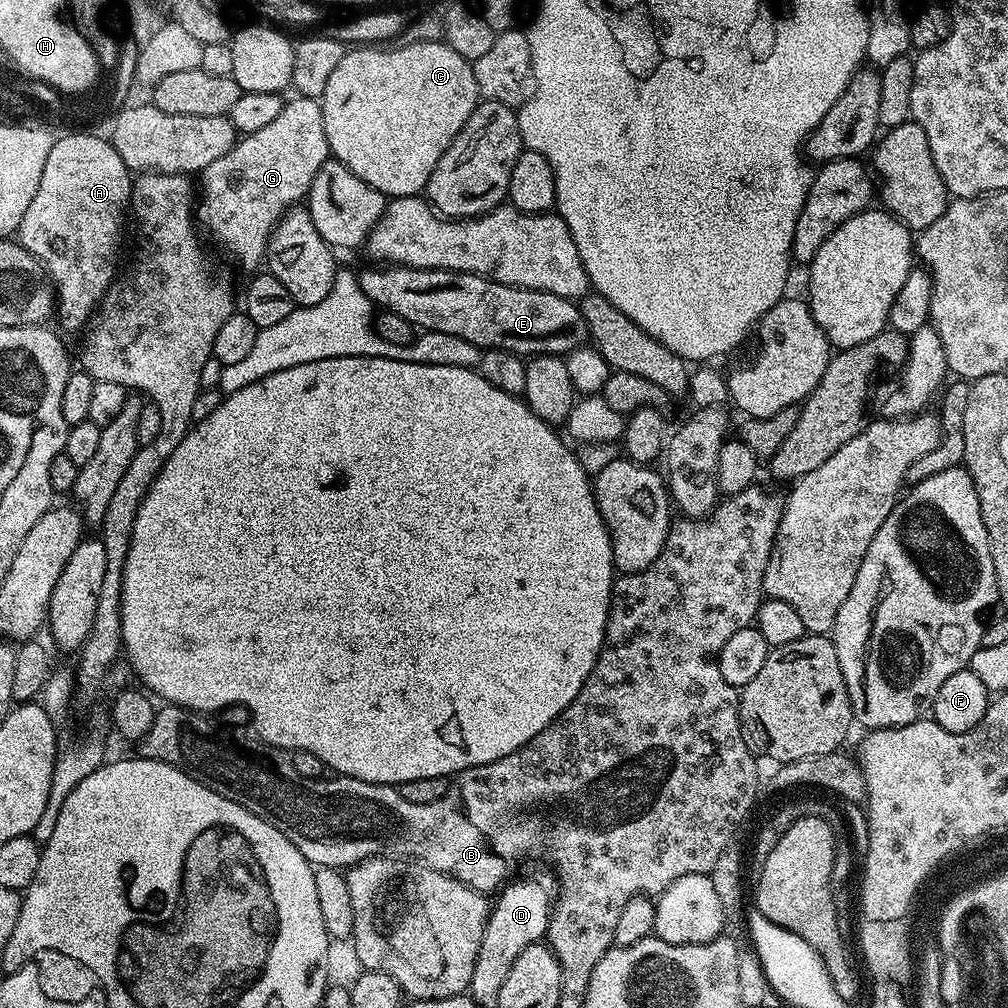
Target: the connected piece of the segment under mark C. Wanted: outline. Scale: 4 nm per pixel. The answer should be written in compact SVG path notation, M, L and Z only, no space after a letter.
M435 40L417 44L401 43L400 48L388 47L392 46L356 46L345 51L342 62L338 62L338 66L331 72L330 79L326 82L326 90L320 100L320 109L326 126L328 150L335 159L341 160L351 172L362 178L362 182L383 192L385 197L415 196L427 189L428 179L434 166L442 158L442 154L446 154L446 150L452 145L462 126L466 126L466 118L470 118L470 114L476 109L482 97L478 90L478 82L474 78L473 61L462 58L462 54L458 54L458 50L454 50L446 42Z

